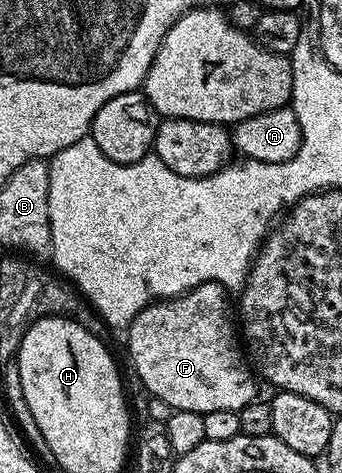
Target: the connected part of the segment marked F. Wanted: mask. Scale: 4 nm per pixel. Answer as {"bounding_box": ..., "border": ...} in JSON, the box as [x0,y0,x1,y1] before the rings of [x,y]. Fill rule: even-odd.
{"bounding_box":[126,282,256,415],"border":[[[206,282],[180,294],[178,298],[152,302],[126,327],[127,350],[131,353],[135,374],[143,381],[151,398],[165,400],[165,404],[169,404],[172,410],[197,412],[202,415],[240,410],[245,408],[245,404],[256,401],[256,379],[245,361],[245,354],[237,337],[237,326],[233,321],[233,306],[232,303],[231,306],[227,303],[227,297],[229,291],[226,286],[219,282]]]}

